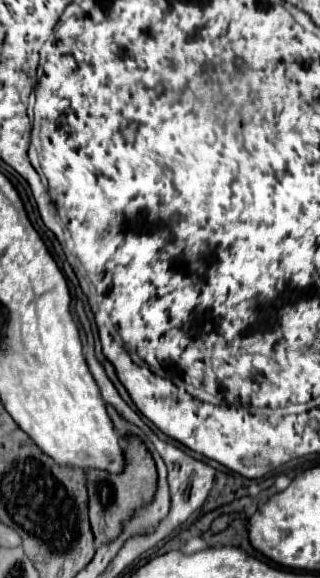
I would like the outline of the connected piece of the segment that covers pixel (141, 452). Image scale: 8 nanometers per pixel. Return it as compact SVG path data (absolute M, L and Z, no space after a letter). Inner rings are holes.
M129 438L125 458L127 458L127 464L125 464L123 474L109 474L109 472L99 472L99 470L87 472L89 518L91 518L91 528L95 534L97 548L103 542L111 542L111 538L117 538L119 530L123 530L123 522L127 522L127 518L133 518L133 514L139 508L151 504L157 492L157 470L143 442L139 442L137 438Z

